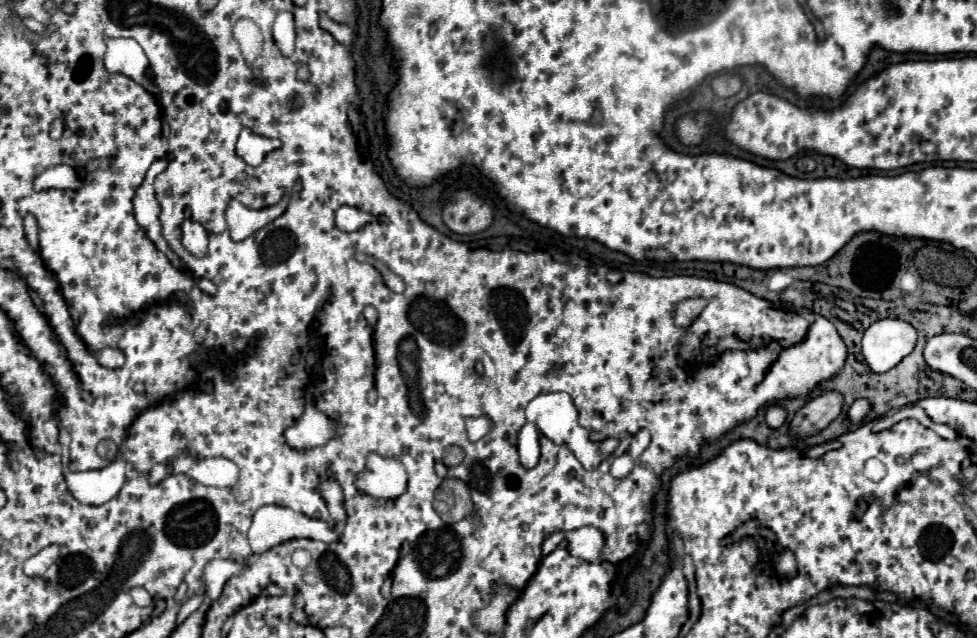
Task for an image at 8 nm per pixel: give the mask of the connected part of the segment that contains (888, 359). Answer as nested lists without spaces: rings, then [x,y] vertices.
[[[898,318],[874,322],[862,338],[862,354],[872,372],[888,372],[900,364],[916,346],[916,330]]]

